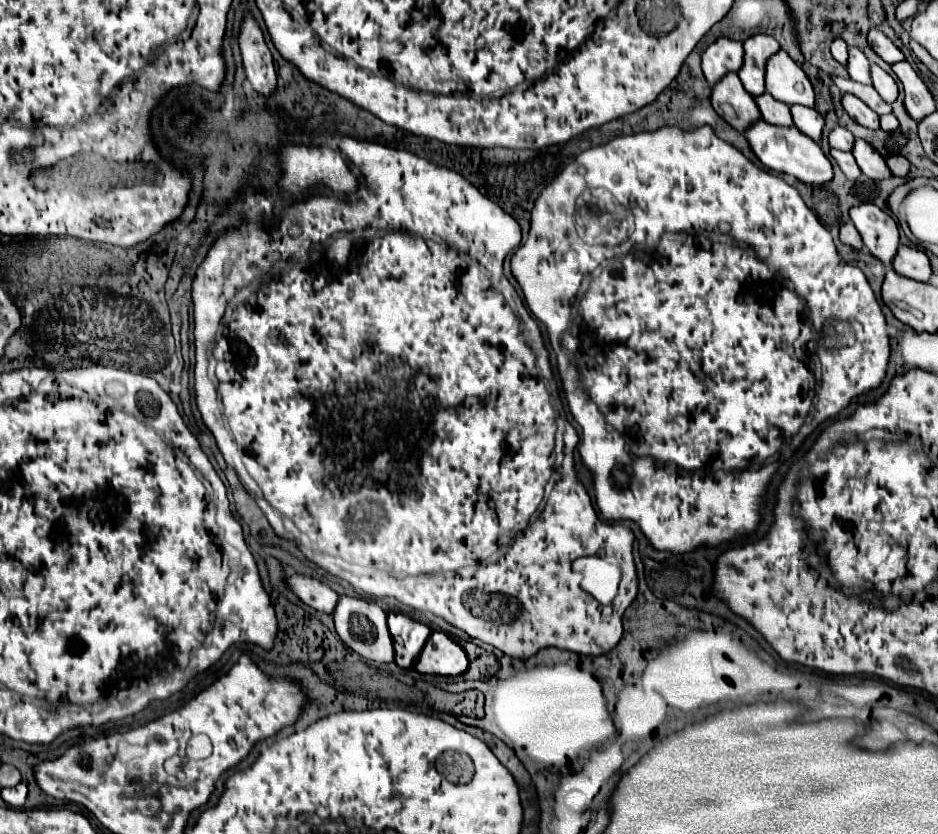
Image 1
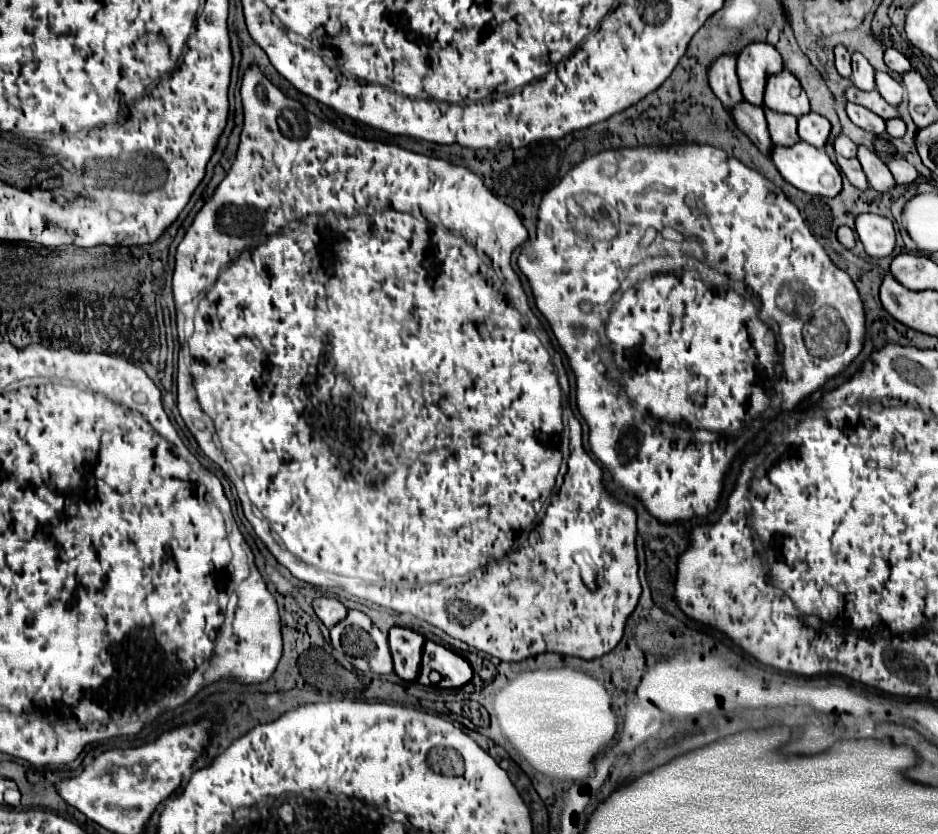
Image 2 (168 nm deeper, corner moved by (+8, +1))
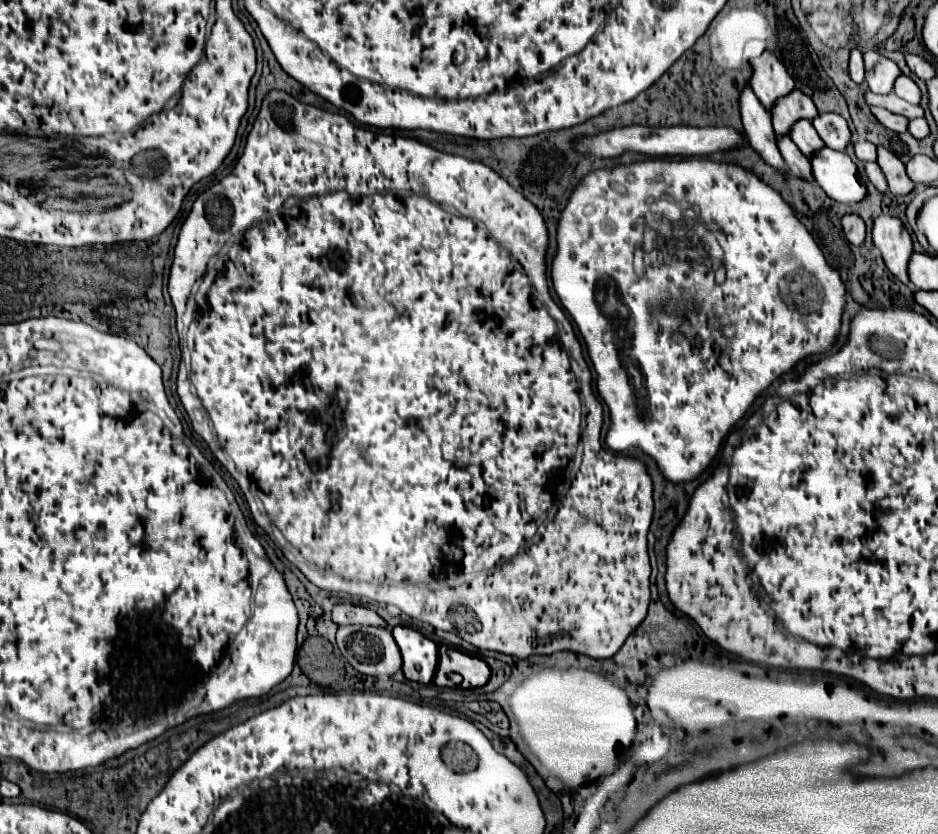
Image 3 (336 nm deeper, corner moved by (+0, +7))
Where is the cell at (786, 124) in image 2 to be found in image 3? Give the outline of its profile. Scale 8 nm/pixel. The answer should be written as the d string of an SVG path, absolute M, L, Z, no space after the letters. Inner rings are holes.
M796 122L794 124L794 144L807 157L812 156L816 150L820 150L820 146L824 146L824 142L820 140L820 136L816 134L816 130L810 122Z

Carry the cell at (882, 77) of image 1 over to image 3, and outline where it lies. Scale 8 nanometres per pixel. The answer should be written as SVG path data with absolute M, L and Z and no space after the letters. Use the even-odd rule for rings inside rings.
M900 74L900 78L896 78L896 82L894 82L894 92L896 92L900 98L904 98L906 102L910 102L910 104L918 104L918 102L920 102L920 90L918 90L918 86L914 84L912 78L908 78L908 76L904 76L904 74Z

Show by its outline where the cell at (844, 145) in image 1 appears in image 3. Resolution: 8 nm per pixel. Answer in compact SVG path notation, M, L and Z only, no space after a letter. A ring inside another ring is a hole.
M858 140L854 144L854 152L858 156L858 160L876 160L876 146L872 142L866 142L866 140Z

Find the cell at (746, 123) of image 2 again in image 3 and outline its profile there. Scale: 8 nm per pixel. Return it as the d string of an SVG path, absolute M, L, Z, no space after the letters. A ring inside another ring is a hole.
M776 136L776 144L778 144L778 150L780 150L786 166L792 170L792 174L812 182L808 158L798 150L798 146L790 140L790 136Z

